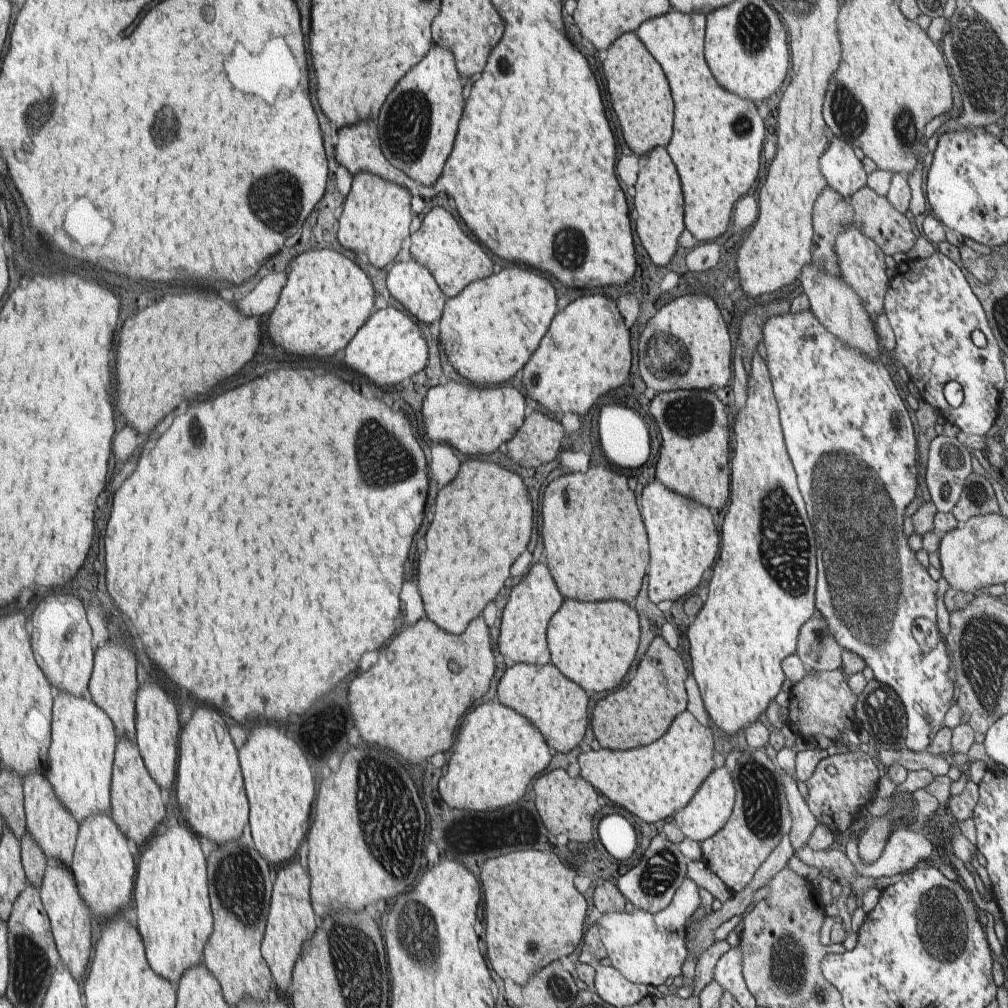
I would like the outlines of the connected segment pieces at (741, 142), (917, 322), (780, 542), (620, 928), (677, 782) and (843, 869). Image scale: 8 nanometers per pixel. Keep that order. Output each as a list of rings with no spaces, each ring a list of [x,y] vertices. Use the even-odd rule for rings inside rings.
[[[672,8],[668,14],[645,22],[635,33],[648,47],[650,54],[661,63],[676,103],[673,138],[667,150],[676,163],[682,179],[682,190],[685,190],[686,230],[700,243],[713,241],[728,230],[734,202],[754,184],[760,168],[760,150],[766,136],[764,132],[771,126],[764,126],[757,104],[732,94],[714,78],[704,54],[704,14],[682,14],[682,11]]]
[[[940,251],[923,259],[907,259],[895,267],[895,276],[888,281],[884,308],[895,334],[894,356],[902,367],[906,368],[909,375],[907,380],[914,382],[921,398],[930,406],[934,406],[947,422],[958,426],[963,436],[972,434],[986,437],[1000,416],[999,402],[1002,389],[1007,386],[1007,380],[1002,364],[1003,352],[994,338],[980,300],[966,280],[965,271]],[[974,330],[981,330],[984,333],[987,340],[984,348],[976,346],[972,341],[970,335]],[[952,380],[958,382],[964,392],[964,401],[958,408],[953,408],[944,398],[944,386]]]
[[[761,350],[754,352],[752,369],[747,380],[747,400],[743,408],[740,408],[738,414],[734,416],[734,434],[736,434],[736,449],[734,450],[734,458],[730,459],[733,463],[733,492],[730,497],[730,506],[728,513],[724,516],[722,524],[722,548],[718,560],[714,563],[712,577],[709,583],[708,599],[703,602],[700,612],[691,619],[690,626],[686,628],[684,636],[689,640],[689,652],[692,662],[692,674],[699,686],[700,694],[704,703],[704,708],[708,716],[712,718],[712,722],[724,730],[729,736],[733,736],[740,729],[744,729],[748,725],[760,719],[760,714],[768,708],[768,704],[776,698],[776,694],[782,688],[782,682],[786,680],[784,676],[784,668],[780,668],[780,662],[784,662],[785,658],[794,655],[797,652],[797,640],[799,632],[805,622],[808,622],[814,612],[815,592],[814,584],[816,584],[816,542],[814,542],[814,530],[810,524],[810,518],[806,516],[806,508],[804,508],[804,500],[798,492],[797,474],[794,470],[792,461],[788,454],[784,430],[781,426],[780,407],[774,400],[772,394],[772,384],[770,384],[770,376],[768,376],[768,368],[766,368],[766,360],[762,356]]]
[[[686,877],[673,901],[656,914],[640,909],[635,909],[629,914],[626,911],[603,915],[594,912],[593,919],[589,923],[598,926],[600,940],[606,948],[612,966],[620,970],[630,982],[644,986],[664,986],[668,978],[680,976],[682,964],[687,956],[686,942],[684,942],[687,935],[686,924],[701,905],[698,888],[697,883]]]
[[[685,711],[673,721],[666,734],[649,745],[625,751],[603,749],[602,747],[599,750],[585,748],[584,752],[578,756],[578,764],[580,765],[581,777],[601,790],[604,799],[623,806],[634,816],[642,818],[644,822],[655,823],[666,820],[668,816],[673,816],[690,804],[690,801],[696,796],[697,790],[704,784],[706,776],[714,770],[712,752],[714,752],[714,746],[712,746],[710,728],[700,724],[692,716],[692,713]]]
[[[806,846],[802,850],[796,850],[794,854],[804,864],[816,866],[822,873],[828,874],[832,878],[850,883],[853,892],[858,896],[863,895],[864,892],[872,888],[880,890],[877,884],[878,878],[875,879],[876,882],[874,883],[873,878],[858,874],[843,848],[833,847],[828,851],[820,850],[814,852],[809,846]]]

